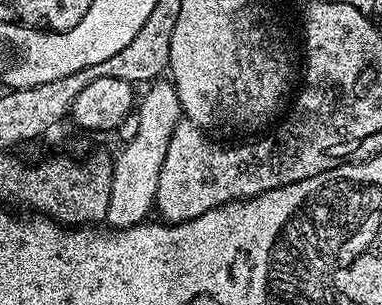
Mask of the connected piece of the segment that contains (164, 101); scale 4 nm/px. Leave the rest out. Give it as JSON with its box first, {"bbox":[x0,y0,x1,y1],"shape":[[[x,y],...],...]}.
{"bbox":[105,81,181,229],"shape":[[[155,81],[144,91],[147,92],[144,95],[142,92],[137,103],[137,137],[122,144],[123,152],[119,156],[116,154],[113,159],[115,172],[105,220],[106,226],[112,229],[132,227],[144,222],[150,216],[147,214],[152,214],[157,197],[157,177],[161,177],[161,165],[165,162],[165,149],[169,149],[169,137],[173,137],[173,129],[181,121],[179,98],[174,83]]]}

